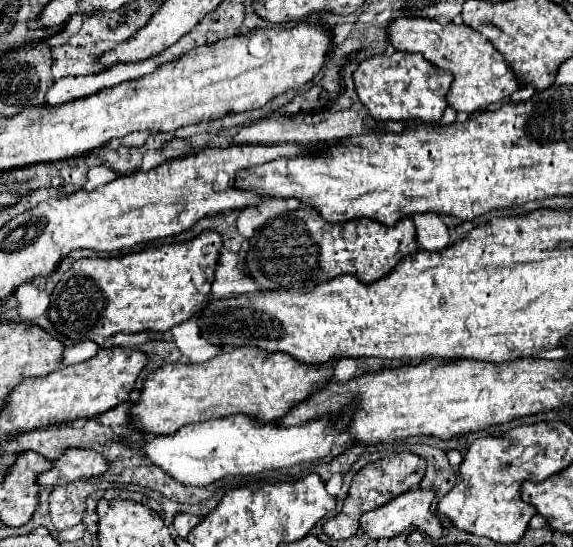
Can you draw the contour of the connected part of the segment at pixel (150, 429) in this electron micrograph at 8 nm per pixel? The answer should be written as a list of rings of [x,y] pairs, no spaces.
[[[250,345],[224,349],[220,355],[204,363],[166,363],[164,367],[148,375],[142,387],[140,401],[132,409],[132,423],[134,425],[140,423],[142,429],[152,435],[170,435],[188,423],[198,423],[212,417],[226,417],[234,413],[258,415],[258,417],[264,417],[264,421],[280,419],[292,407],[302,403],[312,391],[322,389],[332,379],[332,371],[336,363],[338,359],[332,359],[324,365],[306,365],[296,361],[288,353],[268,353],[264,349],[250,347]]]

